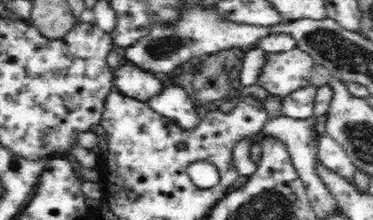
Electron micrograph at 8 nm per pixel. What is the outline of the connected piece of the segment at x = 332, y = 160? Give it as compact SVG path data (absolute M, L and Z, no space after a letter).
M326 134L321 135L319 139L317 156L324 167L340 174L343 178L351 180L356 173L356 166L348 157L343 145Z

